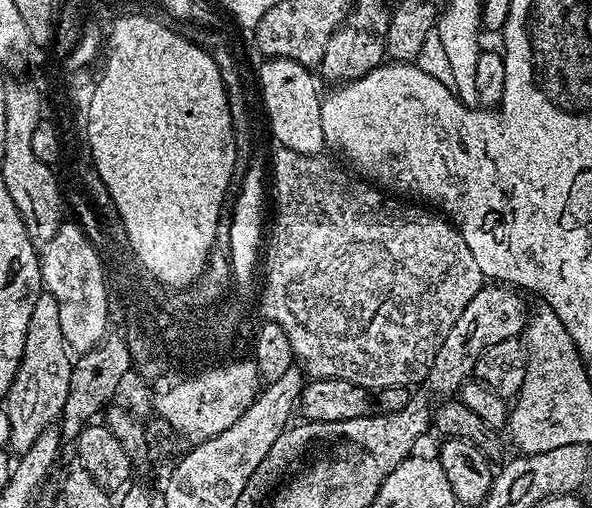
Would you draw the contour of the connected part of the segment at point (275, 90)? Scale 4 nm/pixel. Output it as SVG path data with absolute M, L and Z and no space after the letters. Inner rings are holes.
M270 57L261 62L260 97L264 100L264 113L268 116L268 129L277 141L275 144L281 149L298 151L302 155L323 154L326 146L320 110L322 92L317 74L307 65L294 63L294 59Z

